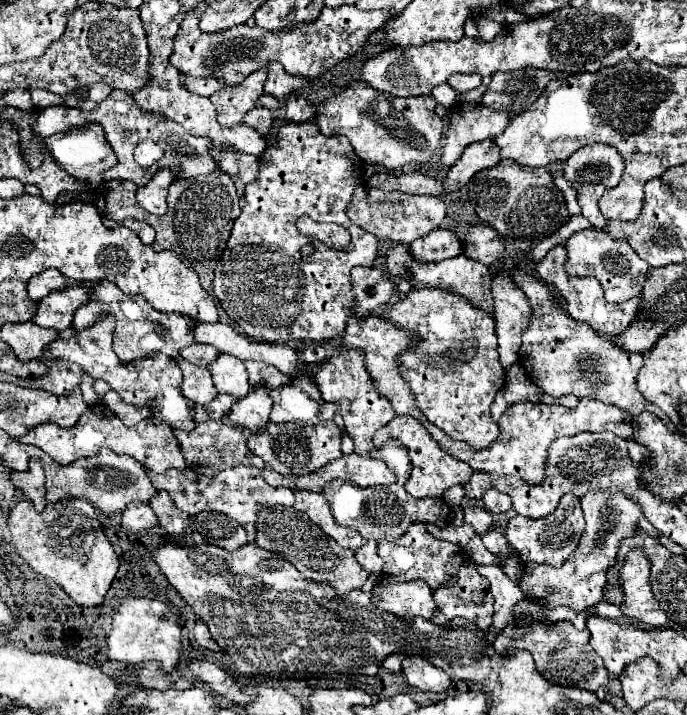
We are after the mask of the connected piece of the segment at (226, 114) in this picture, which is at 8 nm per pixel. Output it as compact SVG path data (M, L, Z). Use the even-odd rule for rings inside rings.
M262 66L260 70L252 72L252 76L244 78L238 86L224 86L222 90L214 92L210 96L212 104L216 106L218 122L222 126L236 126L244 112L256 106L258 98L264 92L264 82L268 76L268 66Z

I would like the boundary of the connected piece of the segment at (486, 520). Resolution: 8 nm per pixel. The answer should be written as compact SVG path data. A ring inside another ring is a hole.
M474 506L464 510L464 522L470 524L476 534L486 534L486 532L496 528L494 520L492 520L492 514L486 512L484 508L474 508Z

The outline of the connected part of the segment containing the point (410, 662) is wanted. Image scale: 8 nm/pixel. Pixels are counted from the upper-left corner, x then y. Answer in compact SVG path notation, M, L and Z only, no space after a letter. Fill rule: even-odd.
M410 656L402 662L402 672L406 676L406 682L418 690L424 690L424 692L436 692L436 690L446 690L452 680L450 676L428 664L428 660L424 660L422 656Z

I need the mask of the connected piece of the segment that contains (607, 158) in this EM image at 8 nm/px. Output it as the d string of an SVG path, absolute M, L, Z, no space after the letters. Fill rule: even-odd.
M606 144L584 146L576 154L572 154L568 160L562 162L562 172L564 172L566 180L578 192L578 204L582 208L582 216L586 216L598 230L602 230L606 226L606 218L598 210L598 200L600 200L600 196L606 190L614 188L620 182L622 172L624 172L624 160L622 160L622 156L616 152L616 148L606 146Z

